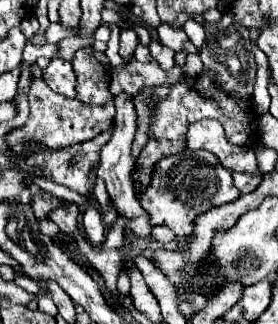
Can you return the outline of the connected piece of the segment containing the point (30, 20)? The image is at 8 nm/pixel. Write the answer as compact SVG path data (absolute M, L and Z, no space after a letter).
M29 16L22 20L20 29L22 32L25 32L25 36L27 36L27 38L31 38L31 36L35 36L35 34L37 34L40 29L40 25L35 16Z

